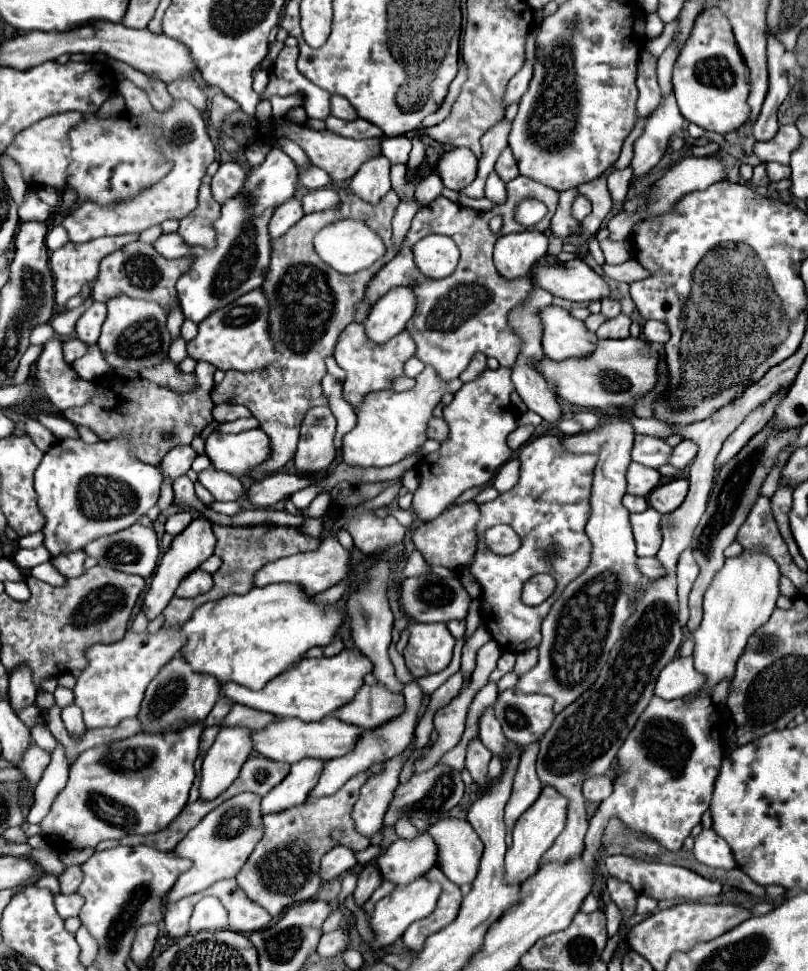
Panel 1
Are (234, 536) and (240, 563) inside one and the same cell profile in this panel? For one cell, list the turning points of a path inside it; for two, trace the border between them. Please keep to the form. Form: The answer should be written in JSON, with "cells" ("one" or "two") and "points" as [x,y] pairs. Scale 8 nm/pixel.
{"cells":"one","points":[[233,550]]}

